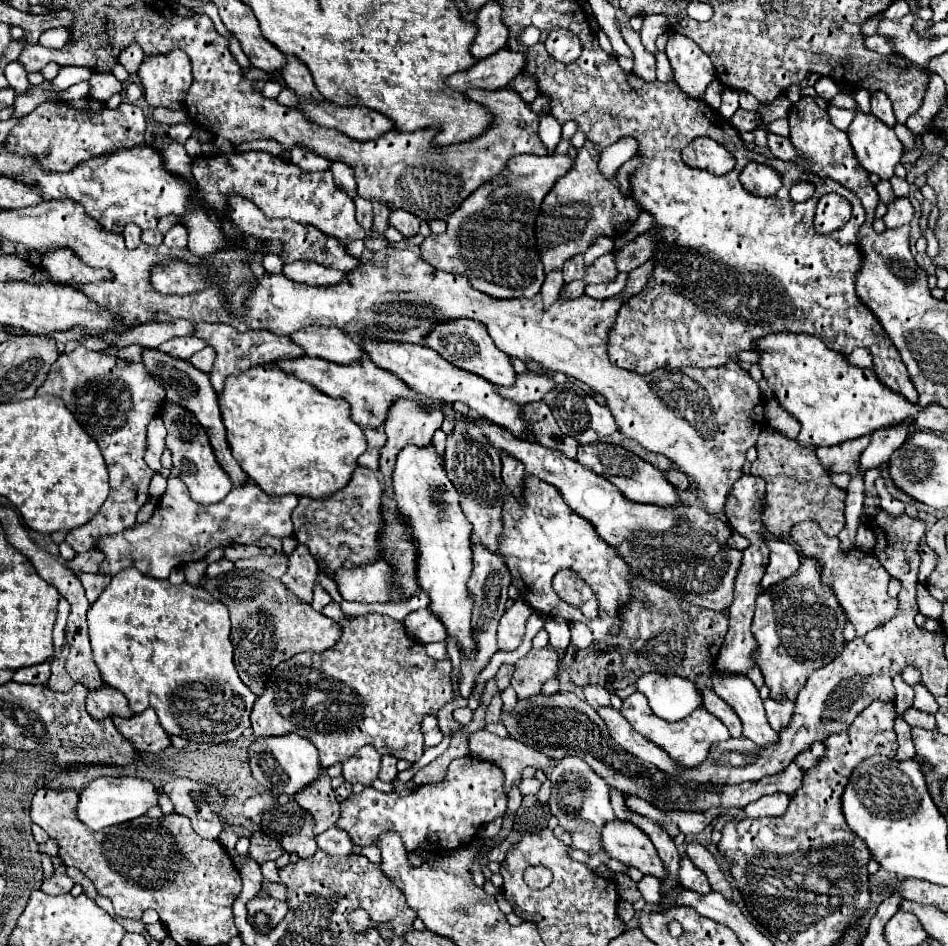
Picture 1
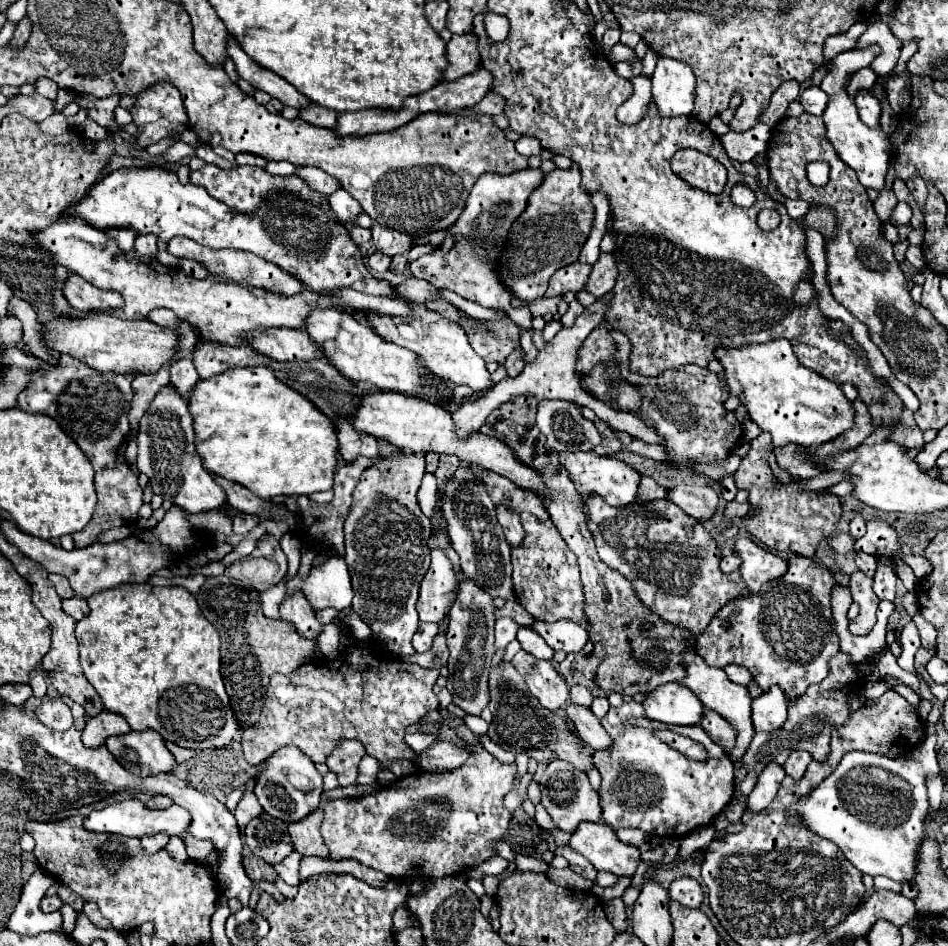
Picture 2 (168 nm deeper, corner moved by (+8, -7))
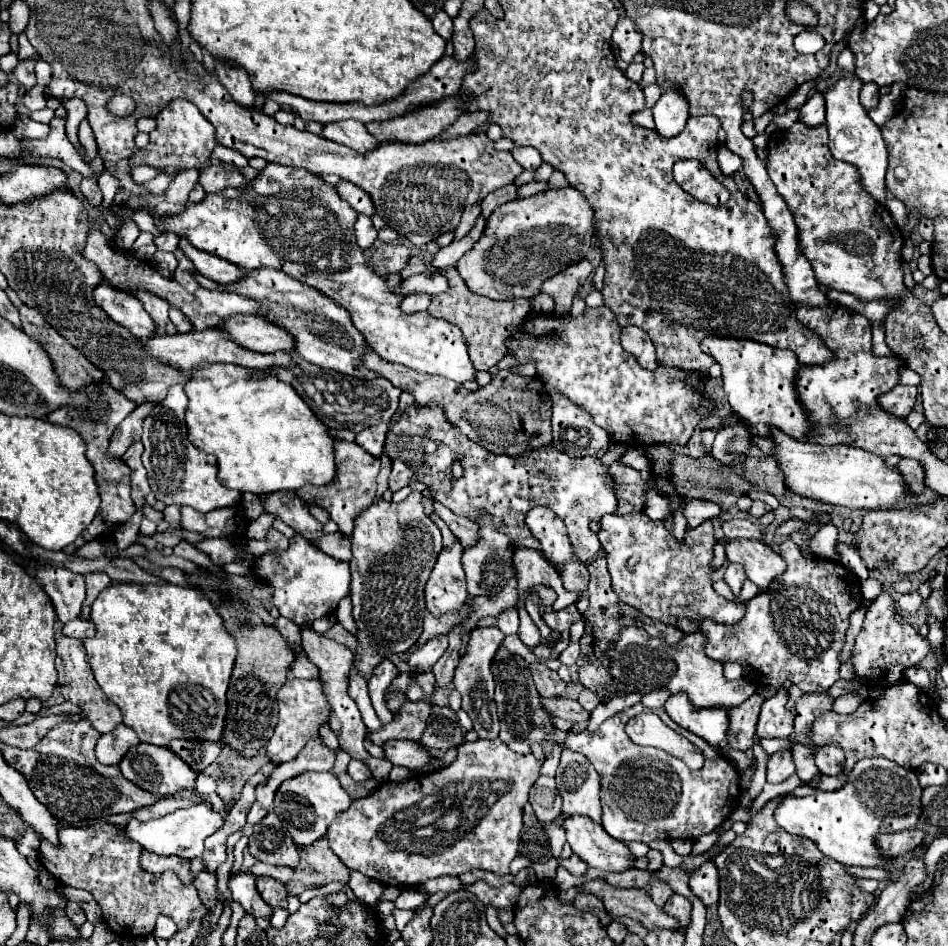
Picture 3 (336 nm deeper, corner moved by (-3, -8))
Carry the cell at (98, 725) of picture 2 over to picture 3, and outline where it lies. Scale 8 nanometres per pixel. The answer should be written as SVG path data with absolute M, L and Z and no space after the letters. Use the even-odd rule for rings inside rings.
M118 724L110 736L100 736L96 744L96 758L100 764L118 764L130 746L136 746L140 740L136 732L124 724Z

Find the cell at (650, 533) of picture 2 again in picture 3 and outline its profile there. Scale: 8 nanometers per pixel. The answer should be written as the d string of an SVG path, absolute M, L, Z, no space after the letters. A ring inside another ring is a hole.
M632 512L632 514L610 514L602 516L598 538L602 548L608 556L608 572L612 576L612 590L620 596L622 602L628 606L640 610L648 618L654 618L658 622L670 624L686 632L698 632L704 620L714 620L718 624L736 624L744 616L746 602L734 602L718 596L712 588L712 560L714 560L714 532L712 522L706 520L696 528L688 528L684 540L674 540L670 532L666 532L666 526L662 520L650 520L644 512Z

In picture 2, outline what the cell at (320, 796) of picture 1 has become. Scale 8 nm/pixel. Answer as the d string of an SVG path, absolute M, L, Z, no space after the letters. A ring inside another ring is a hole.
M319 809L319 811L315 811L315 815L309 815L307 819L289 825L289 835L291 835L293 849L297 853L301 853L303 857L317 855L317 857L329 859L329 851L327 851L327 847L323 843L323 837L319 833L319 823L321 821L323 821L323 811Z

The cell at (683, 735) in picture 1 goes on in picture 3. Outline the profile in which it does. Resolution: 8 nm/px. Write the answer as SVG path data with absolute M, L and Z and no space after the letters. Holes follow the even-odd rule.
M634 704L632 708L626 708L602 722L594 736L588 732L568 734L564 742L564 746L582 752L602 778L600 796L604 830L610 832L610 836L616 840L638 840L644 844L650 844L656 838L696 840L702 834L714 832L736 810L736 802L740 796L738 770L730 766L730 760L726 760L726 756L722 756L706 740L672 722L664 708L660 708L656 714L672 730L686 736L694 746L698 746L704 752L704 766L700 770L690 770L682 760L670 756L668 752L634 744L624 732L624 722L628 722L632 716L638 716L640 712L654 710L648 710L642 704Z

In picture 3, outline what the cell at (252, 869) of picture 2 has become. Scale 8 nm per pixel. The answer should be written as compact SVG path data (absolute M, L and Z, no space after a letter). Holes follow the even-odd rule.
M258 876L256 878L256 888L260 896L272 906L272 908L286 908L288 906L288 892L282 882L270 880L268 876Z

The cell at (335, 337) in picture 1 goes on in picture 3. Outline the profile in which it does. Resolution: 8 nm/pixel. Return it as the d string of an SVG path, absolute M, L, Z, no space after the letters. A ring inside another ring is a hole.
M232 316L222 326L240 346L254 352L294 352L294 338L262 316Z

